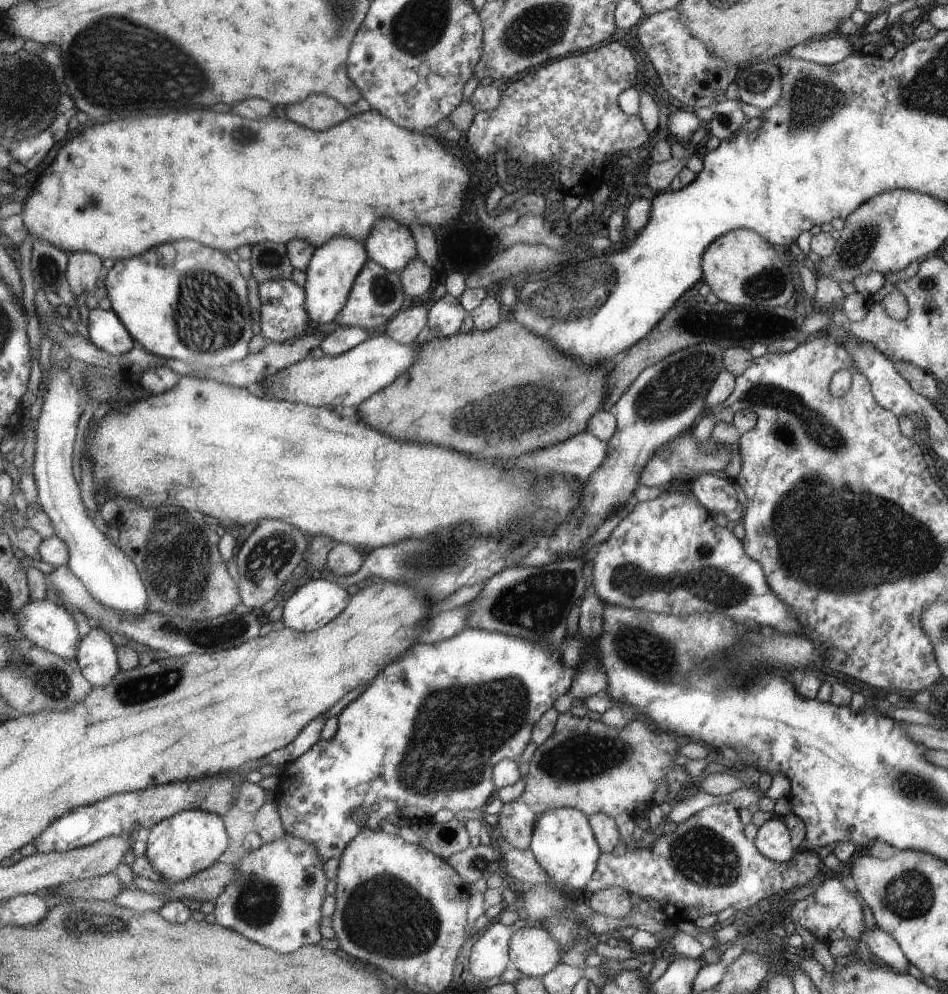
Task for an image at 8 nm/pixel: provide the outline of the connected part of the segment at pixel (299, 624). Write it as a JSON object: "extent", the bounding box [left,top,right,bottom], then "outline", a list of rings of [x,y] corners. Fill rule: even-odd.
{"extent":[282,575,351,632],"outline":[[[325,575],[318,580],[308,578],[307,582],[303,586],[299,585],[298,590],[284,604],[282,623],[294,632],[318,631],[330,620],[334,620],[349,603],[351,603],[351,596],[348,594],[346,586],[337,584],[330,578],[326,578]]]}

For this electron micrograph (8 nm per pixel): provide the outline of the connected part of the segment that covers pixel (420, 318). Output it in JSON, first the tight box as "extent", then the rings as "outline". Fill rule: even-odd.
{"extent":[386,305,428,344],"outline":[[[423,305],[405,309],[388,324],[386,336],[392,336],[403,344],[416,342],[418,335],[427,325],[428,312],[428,308]]]}

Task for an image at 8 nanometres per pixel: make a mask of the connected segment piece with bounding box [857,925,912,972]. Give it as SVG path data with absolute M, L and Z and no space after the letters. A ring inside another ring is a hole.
M864 926L858 941L864 942L868 946L868 952L874 954L878 959L884 960L890 968L900 970L900 972L911 972L912 965L904 956L898 942L880 926L869 929Z

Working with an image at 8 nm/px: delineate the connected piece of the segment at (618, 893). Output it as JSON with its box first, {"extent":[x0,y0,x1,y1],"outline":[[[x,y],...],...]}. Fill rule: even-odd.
{"extent":[587,888,632,919],"outline":[[[604,888],[587,896],[588,906],[598,914],[617,919],[627,918],[632,909],[632,900],[626,889]]]}

